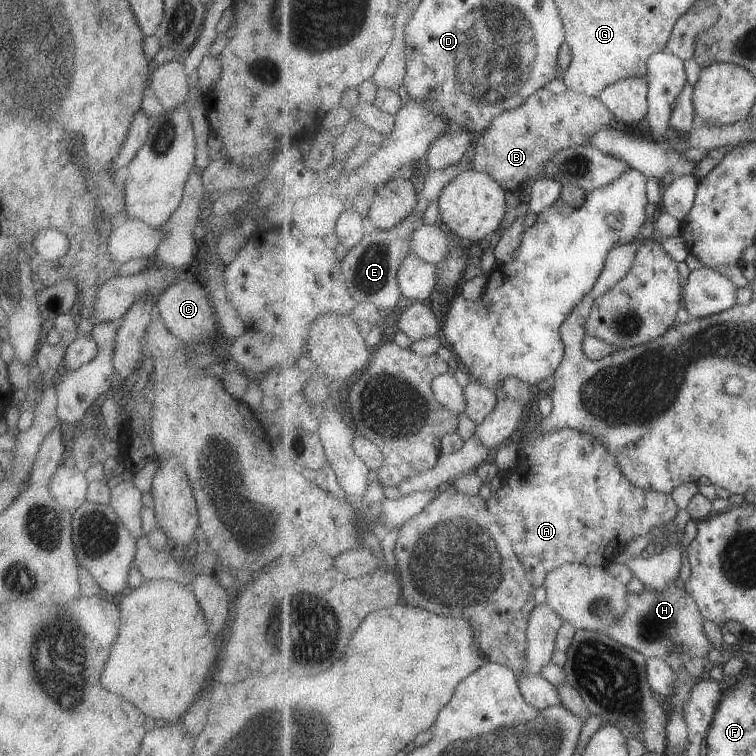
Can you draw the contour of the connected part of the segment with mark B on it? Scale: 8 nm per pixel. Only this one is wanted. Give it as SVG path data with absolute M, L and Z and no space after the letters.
M540 89L523 106L505 112L492 123L492 126L489 126L486 132L479 134L474 146L472 166L475 171L489 174L489 177L499 183L505 192L515 192L523 184L527 184L531 177L542 173L546 164L557 152L576 145L585 145L589 135L602 127L609 126L615 120L613 112L598 97L589 97L572 91L557 95L549 90Z

